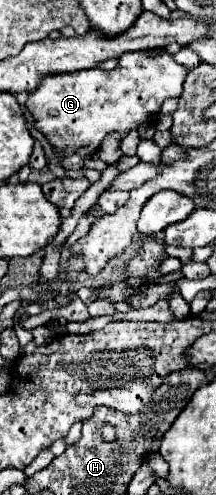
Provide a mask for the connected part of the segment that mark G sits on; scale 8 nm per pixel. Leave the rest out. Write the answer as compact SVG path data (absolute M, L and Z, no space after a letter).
M128 52L120 56L120 68L116 70L80 70L70 74L46 76L38 82L34 94L28 96L26 108L34 118L36 130L40 130L56 152L92 156L106 134L128 134L142 122L152 122L166 98L182 94L182 84L188 68L174 62L168 52L150 56L148 52Z

